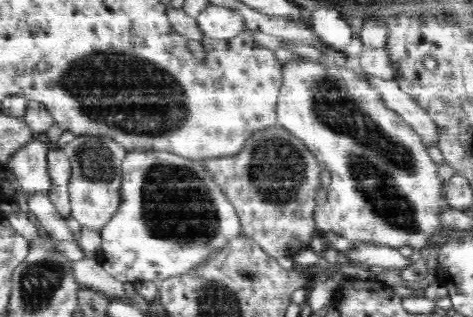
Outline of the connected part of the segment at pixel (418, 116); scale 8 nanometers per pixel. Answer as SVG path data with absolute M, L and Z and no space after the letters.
M363 71L362 73L363 76L367 77L367 80L370 80L370 84L374 84L378 95L382 97L383 104L393 112L397 112L407 124L410 124L423 142L429 143L429 145L426 145L427 147L436 145L439 140L438 126L414 98L403 92L394 80L385 80L370 72Z

